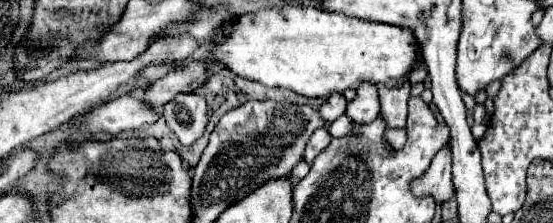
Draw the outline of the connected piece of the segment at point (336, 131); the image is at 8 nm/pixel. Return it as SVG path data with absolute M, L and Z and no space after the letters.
M340 115L332 125L328 125L328 131L332 133L332 137L344 137L344 135L350 135L352 133L352 123L348 119L350 117Z

